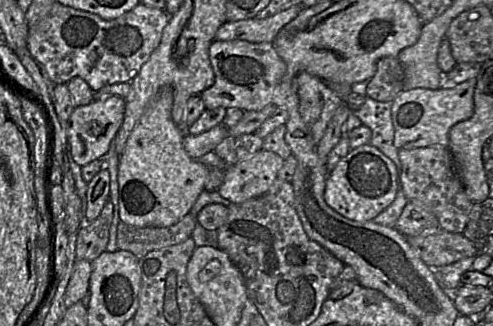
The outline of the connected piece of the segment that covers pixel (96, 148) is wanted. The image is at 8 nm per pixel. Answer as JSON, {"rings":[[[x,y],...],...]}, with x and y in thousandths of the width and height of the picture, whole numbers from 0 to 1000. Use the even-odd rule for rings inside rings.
{"rings":[[[217,294],[172,325],[154,328],[138,368],[136,426],[148,491],[162,509],[209,488],[252,368],[256,313],[239,294]]]}

